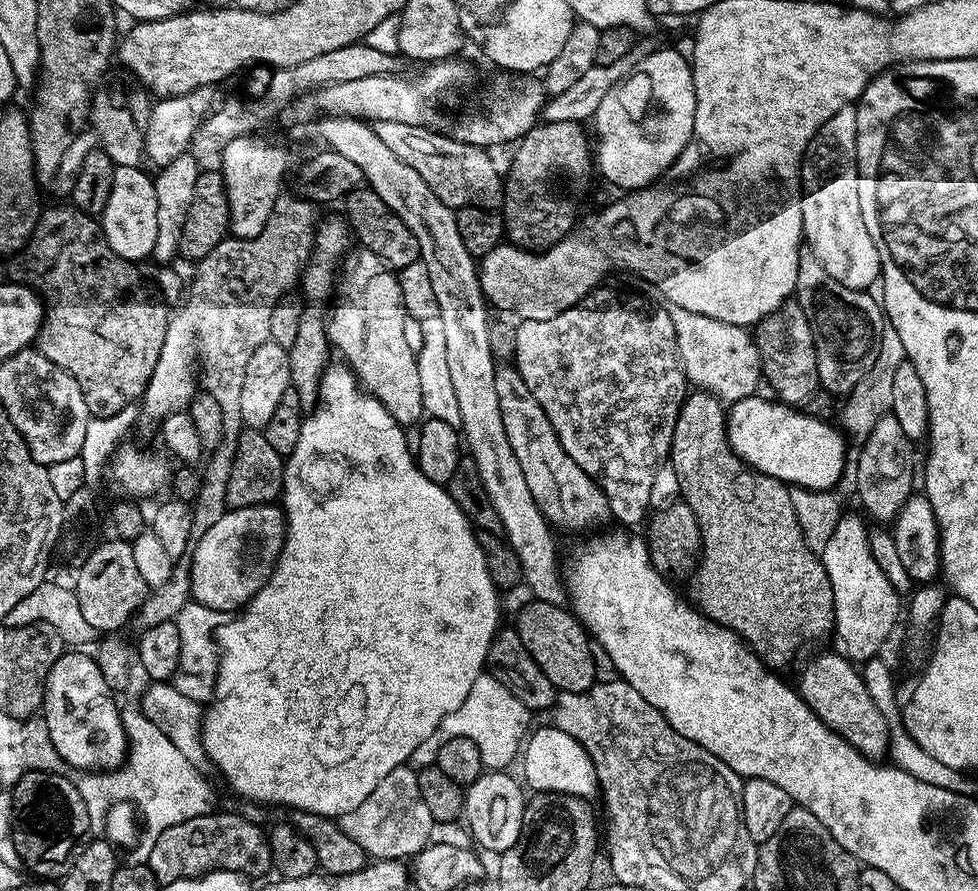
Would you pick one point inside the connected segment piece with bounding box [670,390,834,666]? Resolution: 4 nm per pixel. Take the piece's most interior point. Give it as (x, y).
(756, 575)

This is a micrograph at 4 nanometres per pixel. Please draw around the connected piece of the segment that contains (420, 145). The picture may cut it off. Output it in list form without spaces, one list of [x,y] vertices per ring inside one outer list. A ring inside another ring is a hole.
[[[375,121],[374,124],[378,138],[393,154],[398,154],[406,166],[414,169],[442,198],[442,202],[450,209],[457,208],[490,208],[499,209],[504,203],[504,182],[502,172],[496,169],[496,164],[487,155],[485,149],[476,147],[475,144],[464,144],[463,148],[455,139],[443,136],[440,132],[431,132],[431,127],[406,125],[402,122]],[[460,148],[464,156],[460,156]]]

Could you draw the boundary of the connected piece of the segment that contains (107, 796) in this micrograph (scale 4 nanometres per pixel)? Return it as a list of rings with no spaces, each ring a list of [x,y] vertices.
[[[134,658],[120,696],[120,717],[128,736],[128,755],[115,770],[84,774],[78,780],[80,792],[88,792],[88,796],[104,808],[104,812],[108,812],[108,804],[112,804],[112,812],[108,812],[108,829],[102,833],[103,839],[117,850],[136,848],[140,844],[140,856],[144,858],[150,854],[162,830],[178,826],[178,822],[186,822],[195,816],[207,816],[217,807],[216,796],[204,781],[205,773],[195,769],[181,750],[142,711],[142,699],[151,683],[146,667]]]

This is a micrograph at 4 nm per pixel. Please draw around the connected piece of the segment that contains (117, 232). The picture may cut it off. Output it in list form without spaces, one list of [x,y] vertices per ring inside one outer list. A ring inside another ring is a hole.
[[[143,167],[116,168],[112,174],[112,189],[110,198],[106,202],[102,213],[102,227],[104,237],[110,247],[119,254],[123,260],[135,262],[135,260],[149,259],[152,256],[154,242],[158,236],[158,202],[156,201],[156,185],[153,177],[144,173]]]

